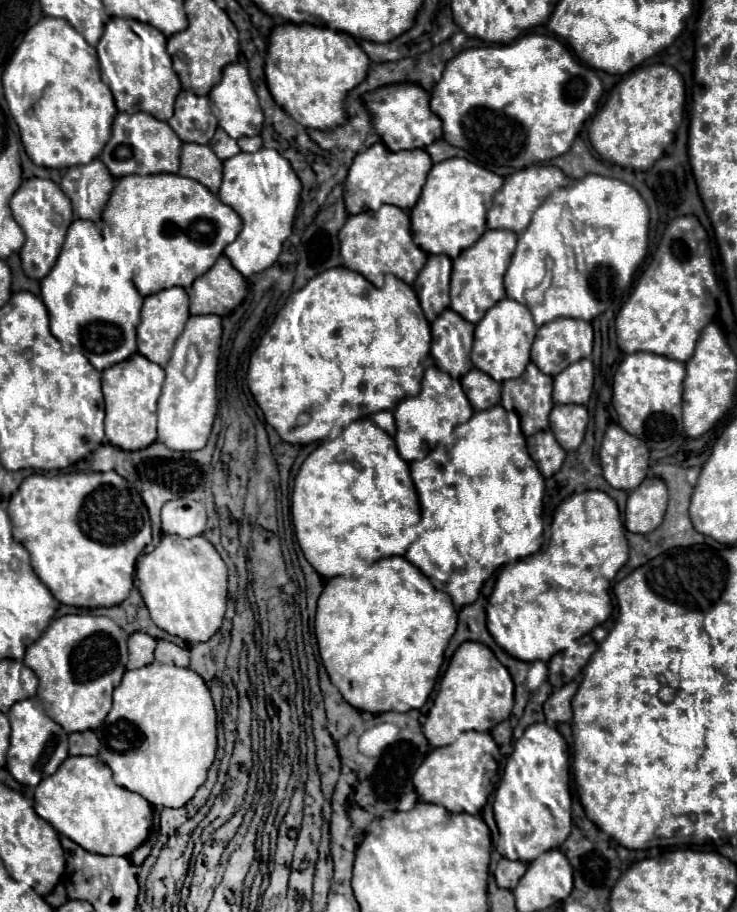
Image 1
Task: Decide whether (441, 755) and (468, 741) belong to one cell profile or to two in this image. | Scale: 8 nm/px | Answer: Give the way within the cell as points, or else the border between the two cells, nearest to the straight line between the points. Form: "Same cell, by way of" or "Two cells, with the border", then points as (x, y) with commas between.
Same cell, by way of (454, 750)

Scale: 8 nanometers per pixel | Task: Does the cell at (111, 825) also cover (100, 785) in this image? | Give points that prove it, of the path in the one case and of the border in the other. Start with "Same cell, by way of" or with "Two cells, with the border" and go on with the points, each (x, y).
Same cell, by way of (109, 805)

